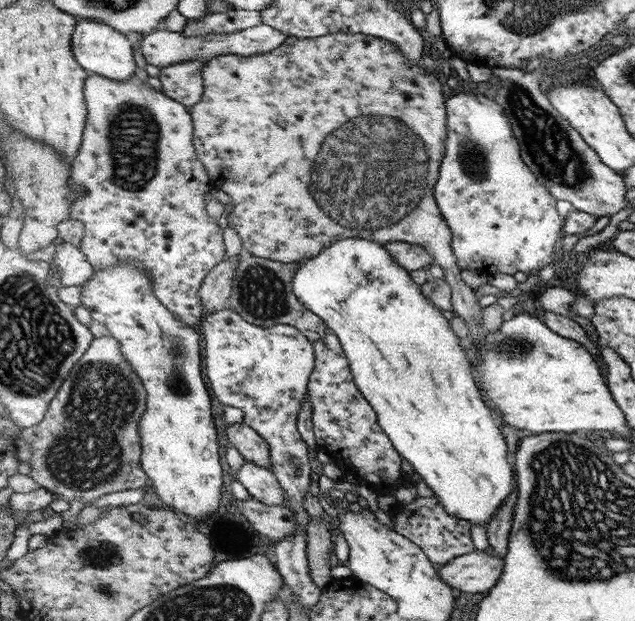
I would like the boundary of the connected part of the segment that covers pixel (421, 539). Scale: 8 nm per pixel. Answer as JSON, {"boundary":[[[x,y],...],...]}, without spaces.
{"boundary":[[[418,496],[411,503],[397,502],[391,510],[391,515],[394,530],[423,548],[425,554],[435,565],[448,563],[455,557],[476,550],[471,538],[471,523],[446,513],[434,496]]]}

